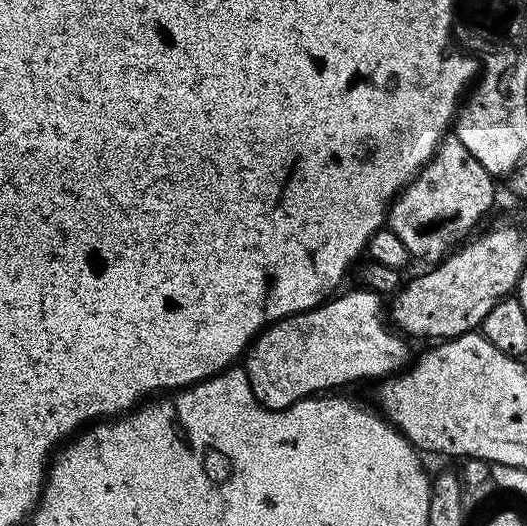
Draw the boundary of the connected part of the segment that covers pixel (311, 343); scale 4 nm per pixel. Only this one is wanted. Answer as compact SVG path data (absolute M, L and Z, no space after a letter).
M359 290L348 291L345 295L337 294L310 311L287 315L286 318L271 323L256 336L243 356L242 366L254 389L254 397L265 409L285 411L290 405L317 393L332 393L337 390L335 387L344 387L347 383L358 382L359 379L379 381L408 366L409 340L390 326L386 318L385 300L373 291Z

